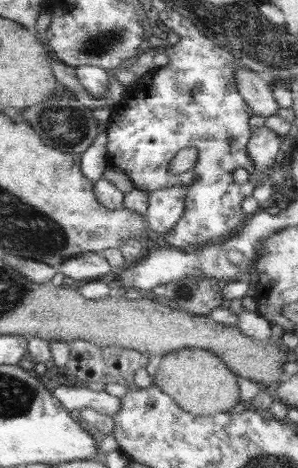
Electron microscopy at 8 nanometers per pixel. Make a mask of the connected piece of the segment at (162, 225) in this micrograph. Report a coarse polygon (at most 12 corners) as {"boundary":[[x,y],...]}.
{"boundary":[[188,185],[150,191],[148,228],[168,235],[186,210]]}

